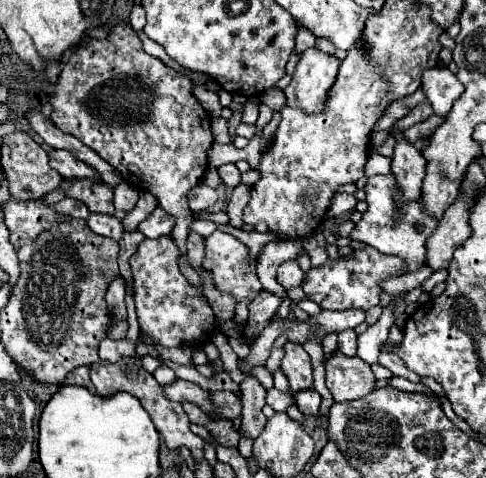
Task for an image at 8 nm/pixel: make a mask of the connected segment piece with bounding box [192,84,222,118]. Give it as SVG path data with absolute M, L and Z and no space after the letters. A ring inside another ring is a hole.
M192 84L192 94L198 98L198 102L202 104L202 108L212 116L218 118L222 112L222 106L218 102L218 94L212 90L206 90L206 86L202 84Z

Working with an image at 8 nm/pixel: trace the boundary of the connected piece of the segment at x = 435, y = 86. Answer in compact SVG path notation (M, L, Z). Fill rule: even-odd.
M438 66L424 70L422 88L434 108L434 114L438 116L448 116L454 100L458 100L460 94L464 92L464 86L458 82L456 74L452 74L448 68Z

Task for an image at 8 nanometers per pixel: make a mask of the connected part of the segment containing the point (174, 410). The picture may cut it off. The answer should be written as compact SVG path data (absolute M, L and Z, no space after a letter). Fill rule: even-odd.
M122 358L116 364L108 364L108 362L98 362L94 366L90 366L90 378L92 384L96 388L96 394L102 398L110 398L116 392L130 392L132 396L136 396L142 406L146 408L146 412L150 414L160 438L164 440L164 444L174 450L174 448L182 448L186 446L192 452L194 462L202 462L204 460L204 440L198 438L196 434L192 434L190 430L190 420L186 416L186 412L182 410L182 404L170 402L164 394L162 394L162 386L154 380L152 374L148 374L140 362L140 358Z

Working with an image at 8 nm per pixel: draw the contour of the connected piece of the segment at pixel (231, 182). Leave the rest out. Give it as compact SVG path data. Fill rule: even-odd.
M224 164L224 166L218 168L218 172L220 172L220 178L222 178L222 182L226 186L234 188L234 186L240 184L240 172L238 172L238 168L234 164Z

